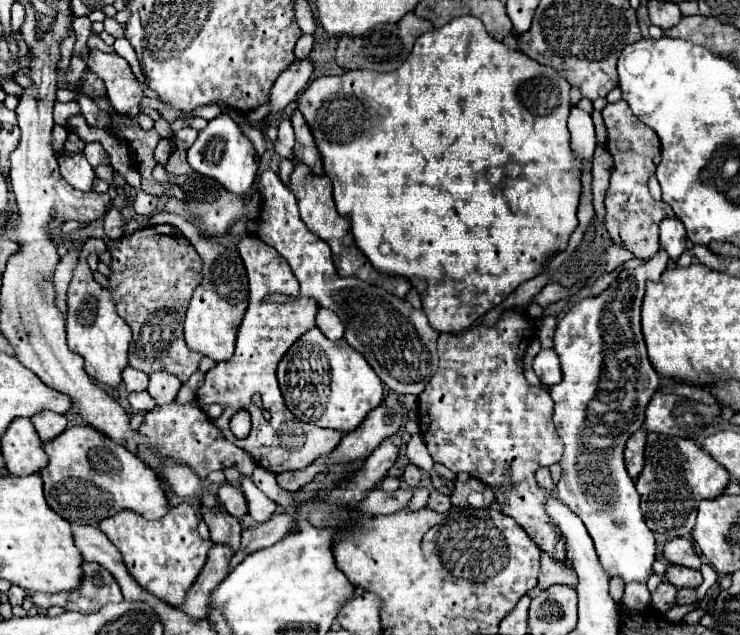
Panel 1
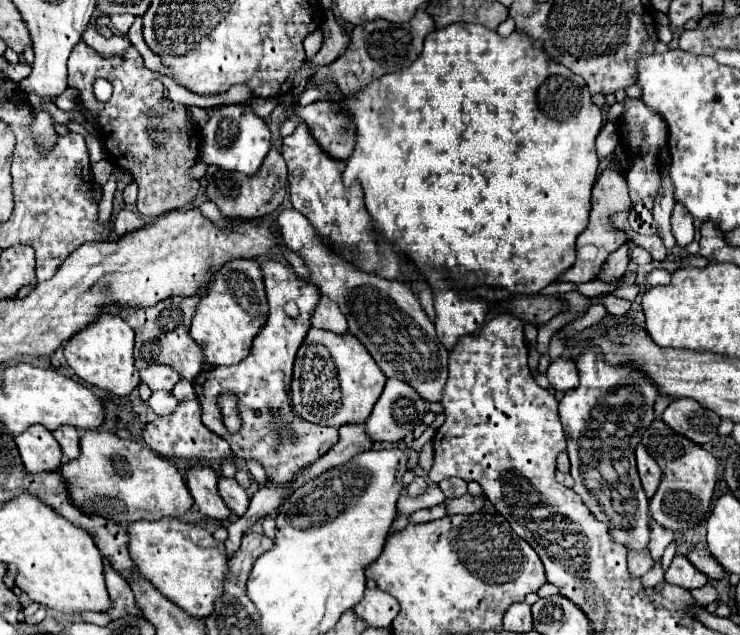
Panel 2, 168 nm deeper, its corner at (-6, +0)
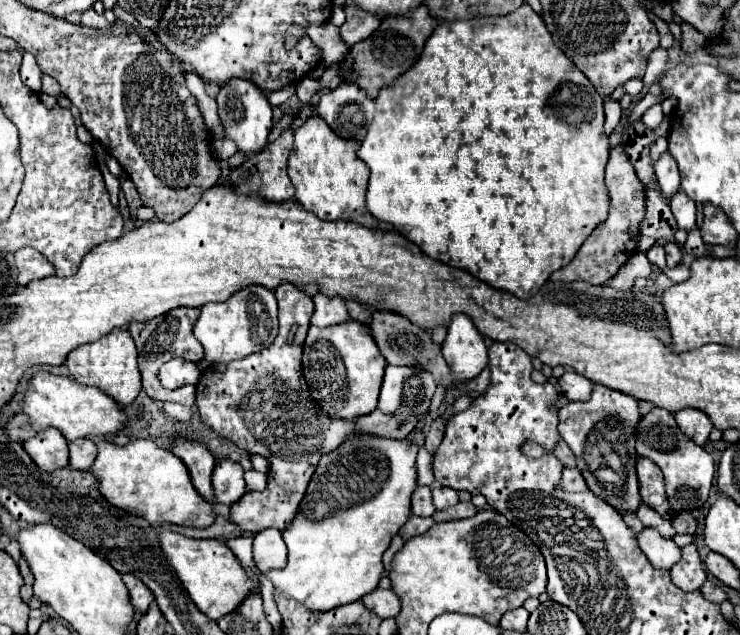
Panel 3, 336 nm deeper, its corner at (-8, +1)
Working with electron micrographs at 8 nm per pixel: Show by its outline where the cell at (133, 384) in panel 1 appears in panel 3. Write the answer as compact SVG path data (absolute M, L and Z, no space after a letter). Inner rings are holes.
M174 358L166 362L158 372L158 380L166 390L176 390L186 384L196 384L198 378L200 378L198 366L184 358Z

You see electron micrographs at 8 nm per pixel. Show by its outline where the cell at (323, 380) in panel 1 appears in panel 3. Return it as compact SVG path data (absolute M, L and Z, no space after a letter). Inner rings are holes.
M348 320L338 326L318 328L310 326L304 342L302 372L308 382L310 396L316 400L322 412L332 420L356 420L376 410L378 394L384 378L386 360L374 346L370 330L356 320Z

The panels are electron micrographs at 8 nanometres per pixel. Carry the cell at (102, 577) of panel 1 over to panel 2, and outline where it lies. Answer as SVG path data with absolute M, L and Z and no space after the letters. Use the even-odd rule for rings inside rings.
M104 561L104 577L106 577L106 585L108 585L108 593L110 593L110 599L114 603L114 607L108 611L108 615L112 619L120 619L124 615L134 615L134 617L140 617L142 611L140 607L136 605L134 601L134 593L128 585L126 579L120 577L120 573L116 573L106 561Z

